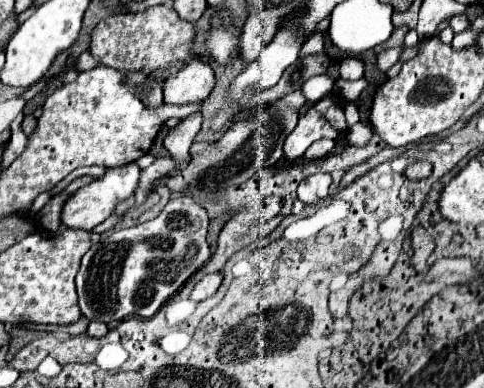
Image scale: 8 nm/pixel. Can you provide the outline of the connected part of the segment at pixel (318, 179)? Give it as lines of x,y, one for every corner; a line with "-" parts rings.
315,173
313,177
307,177
301,181
297,195
299,201
305,205
313,205
329,197
329,187
331,187
331,175
329,173

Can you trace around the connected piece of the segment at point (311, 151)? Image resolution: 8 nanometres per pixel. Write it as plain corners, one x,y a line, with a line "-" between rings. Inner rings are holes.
321,139
321,141
315,141
305,153
303,153
303,159
305,161
317,161
317,159
323,159
327,157
335,147
335,141
331,139

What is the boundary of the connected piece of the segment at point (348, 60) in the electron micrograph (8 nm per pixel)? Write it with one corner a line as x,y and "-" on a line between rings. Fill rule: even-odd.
343,57
339,63
341,79
361,79
365,73
365,63
357,57

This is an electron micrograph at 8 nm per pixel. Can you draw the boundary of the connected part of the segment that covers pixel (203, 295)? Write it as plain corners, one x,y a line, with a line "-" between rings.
209,273
209,275
205,275
205,277
195,285
195,289
193,289
193,293
191,293
191,299
195,299
195,301
205,301
205,299
213,297
213,295
217,293
221,281
223,281
223,275
221,275
221,273

